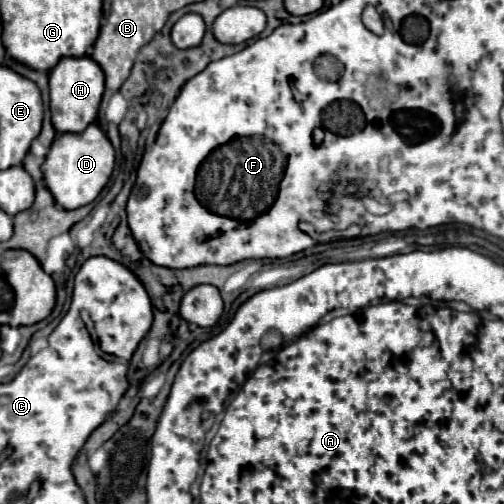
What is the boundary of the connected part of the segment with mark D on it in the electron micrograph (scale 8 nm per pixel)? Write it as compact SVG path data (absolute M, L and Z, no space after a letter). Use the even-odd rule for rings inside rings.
M91 123L81 133L59 133L41 169L45 175L45 185L53 193L55 201L63 209L77 209L91 203L103 191L113 173L113 167L115 167L113 145L109 143L101 127L97 123Z

